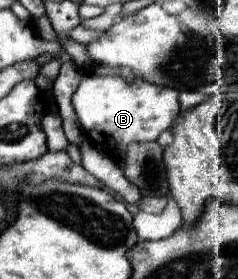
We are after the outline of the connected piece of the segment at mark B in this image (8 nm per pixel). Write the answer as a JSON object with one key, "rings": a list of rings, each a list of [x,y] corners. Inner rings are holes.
{"rings":[[[84,75],[80,87],[72,95],[72,105],[86,135],[96,145],[110,147],[120,157],[126,155],[128,143],[158,139],[164,129],[172,127],[174,119],[180,113],[176,89],[160,87],[140,77],[136,77],[134,83],[126,83],[118,75]]]}

